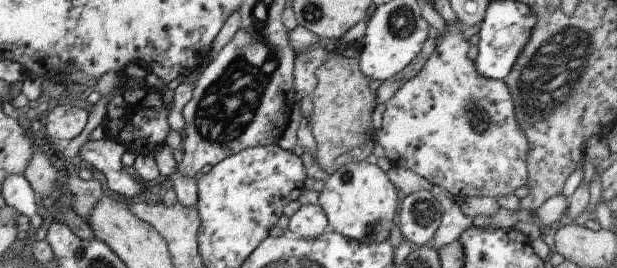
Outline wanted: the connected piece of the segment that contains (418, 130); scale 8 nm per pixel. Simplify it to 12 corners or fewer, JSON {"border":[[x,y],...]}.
{"border":[[455,18],[374,142],[457,202],[527,180],[503,79]]}

